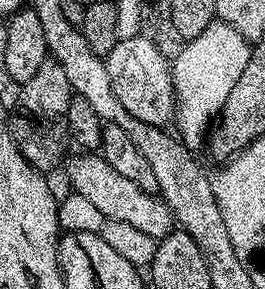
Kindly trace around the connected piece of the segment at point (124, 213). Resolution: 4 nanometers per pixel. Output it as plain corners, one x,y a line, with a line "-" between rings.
80,152
77,155
72,163
67,163
68,178
72,181
71,189
90,200
106,220
126,220
126,224
131,224
141,232
146,232
146,236
157,240
172,233
172,209
166,205
163,198
138,188
134,180
126,180
126,176
114,172
114,168
110,168
110,164
106,164
106,160
99,153

